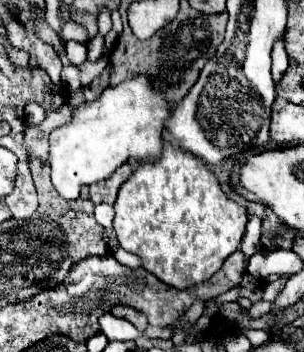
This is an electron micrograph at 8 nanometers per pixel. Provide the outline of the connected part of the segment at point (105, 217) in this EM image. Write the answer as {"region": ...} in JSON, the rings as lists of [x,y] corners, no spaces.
{"region":[[[98,204],[96,210],[96,220],[104,226],[104,228],[112,228],[112,216],[114,216],[114,208],[110,204]]]}

